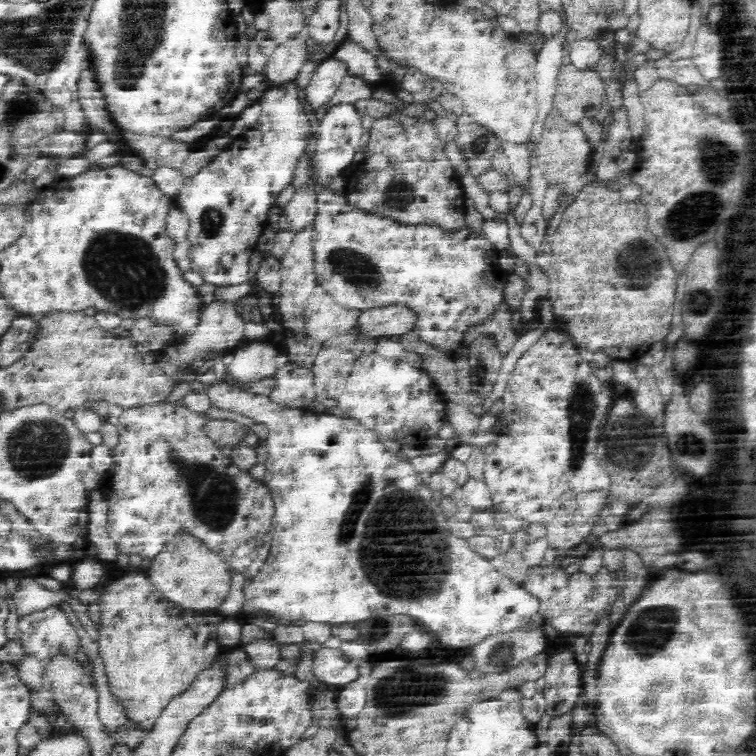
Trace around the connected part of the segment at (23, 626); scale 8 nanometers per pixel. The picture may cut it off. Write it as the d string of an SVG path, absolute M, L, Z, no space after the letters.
M61 606L59 608L46 608L30 614L18 616L18 637L22 644L22 650L27 656L33 656L41 663L50 661L56 656L65 656L75 660L80 646L82 646L82 637L80 637L81 624L78 624L69 610Z

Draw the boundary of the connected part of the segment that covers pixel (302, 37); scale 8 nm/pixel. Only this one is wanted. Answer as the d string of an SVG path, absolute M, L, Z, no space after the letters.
M305 22L298 34L295 34L288 42L278 45L268 58L263 72L265 80L274 86L293 81L306 58L307 38L309 38L308 22Z

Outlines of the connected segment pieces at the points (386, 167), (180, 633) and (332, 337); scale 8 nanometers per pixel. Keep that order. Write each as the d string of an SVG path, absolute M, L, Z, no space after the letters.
M392 113L374 121L369 131L369 143L366 157L355 164L345 175L345 196L350 207L362 210L362 213L390 218L404 226L428 226L442 229L446 233L458 233L465 226L466 198L460 180L451 162L443 152L443 143L433 127L433 121L422 120L406 115Z
M128 574L124 578L112 575L106 578L102 589L104 594L96 605L95 619L98 624L97 642L99 657L103 660L108 691L112 699L124 707L124 715L128 724L134 724L140 732L148 735L166 706L186 693L201 673L204 673L223 652L217 641L217 626L225 619L218 616L198 616L196 612L184 610L172 602L166 602L154 586L150 586L148 578L142 574Z
M318 285L308 298L303 314L306 335L321 344L335 343L339 336L346 334L352 326L357 326L361 311L336 305Z

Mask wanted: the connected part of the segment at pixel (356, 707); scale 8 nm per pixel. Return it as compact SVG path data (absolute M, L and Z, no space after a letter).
M360 675L347 686L336 689L336 705L340 719L353 719L360 715L366 704L366 684L368 677Z

